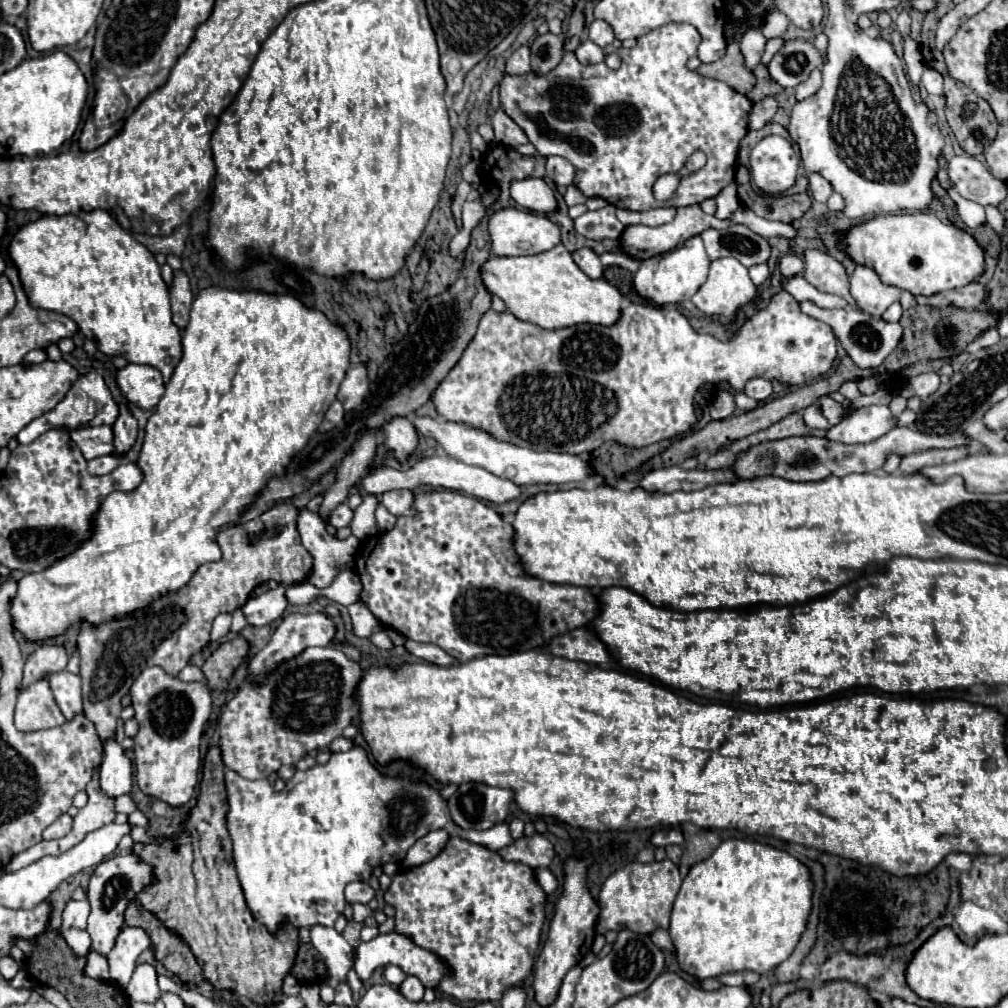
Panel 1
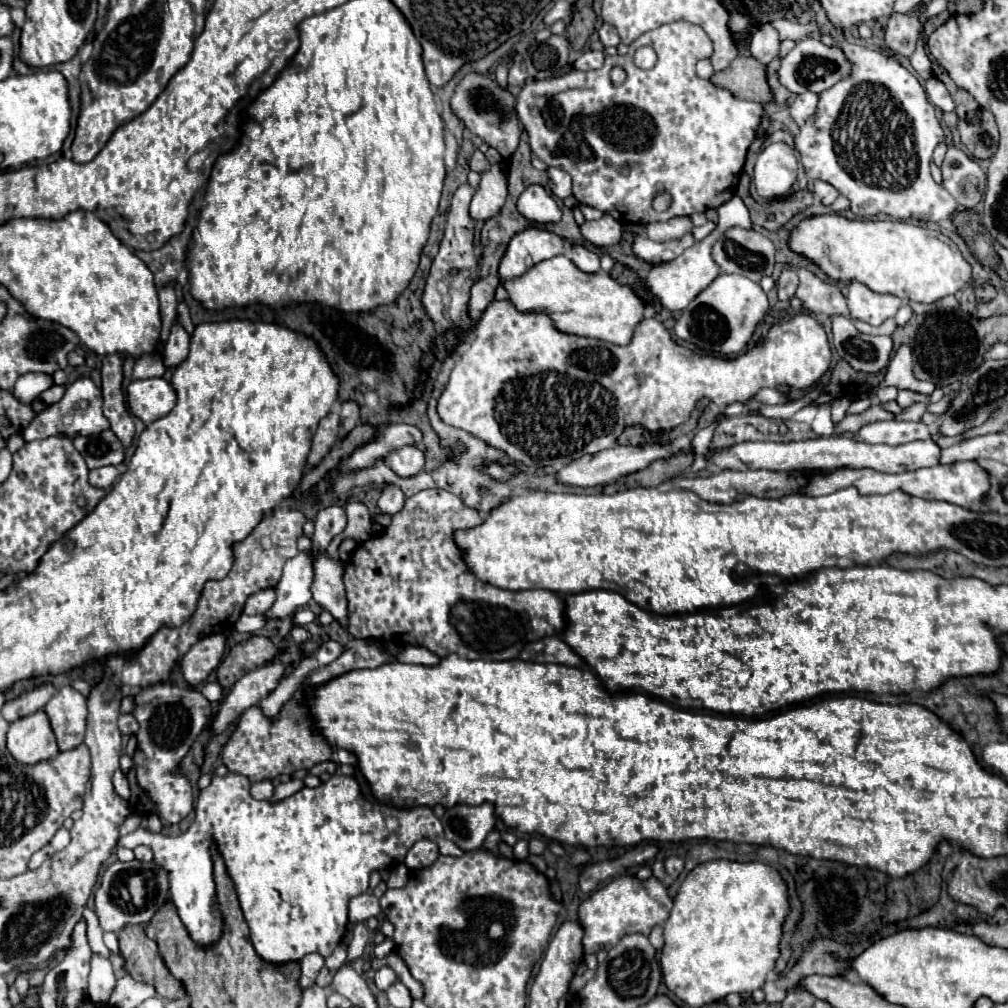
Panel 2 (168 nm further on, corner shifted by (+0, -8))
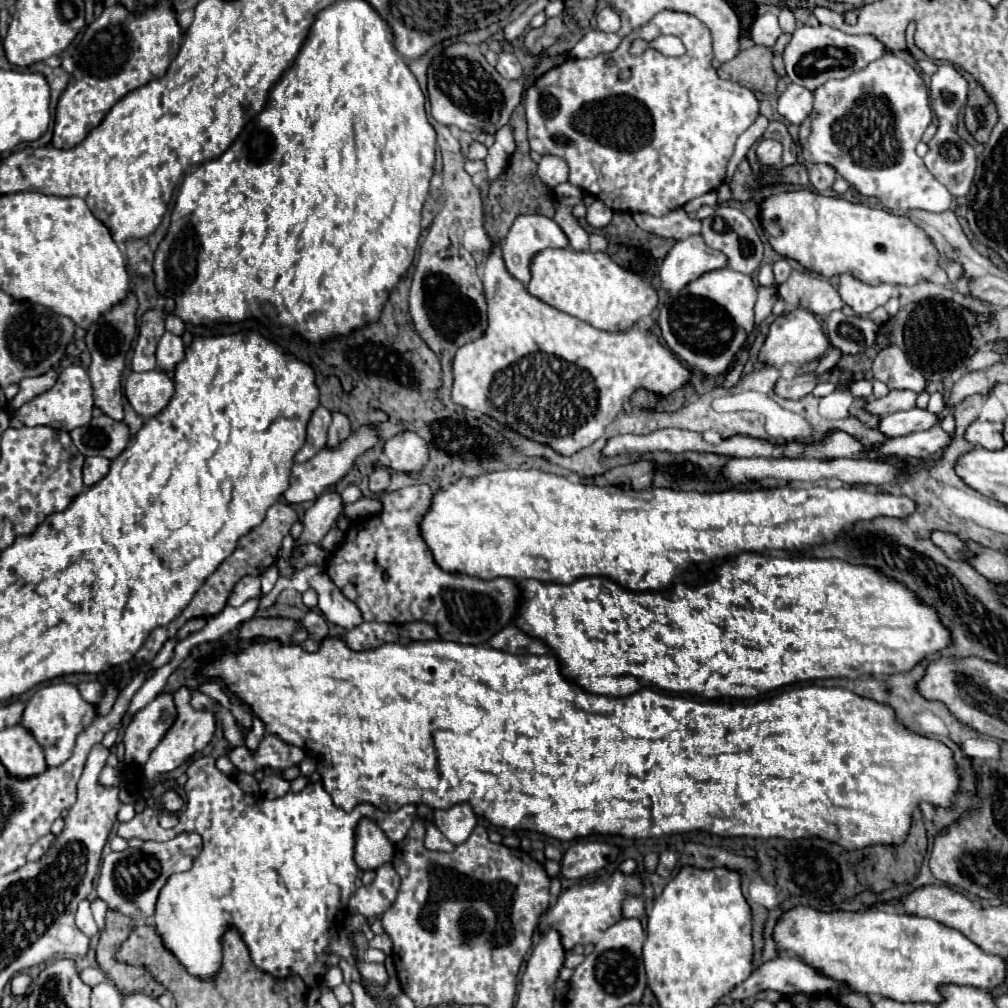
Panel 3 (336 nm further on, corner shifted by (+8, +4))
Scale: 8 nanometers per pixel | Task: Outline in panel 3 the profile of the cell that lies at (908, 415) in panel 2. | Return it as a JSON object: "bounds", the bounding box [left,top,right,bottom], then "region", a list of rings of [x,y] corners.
{"bounds":[872,345,926,391],"region":[[[890,345],[882,349],[872,363],[874,379],[886,383],[890,389],[910,389],[910,391],[924,391],[926,379],[924,375],[914,369],[902,349]]]}

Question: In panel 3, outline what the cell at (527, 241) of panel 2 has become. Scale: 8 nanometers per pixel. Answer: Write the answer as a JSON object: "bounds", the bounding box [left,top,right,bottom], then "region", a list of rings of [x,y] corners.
{"bounds":[500,215,568,281],"region":[[[518,215],[506,239],[500,243],[502,257],[508,273],[522,281],[530,281],[530,261],[546,247],[566,247],[568,237],[564,231],[544,215]]]}

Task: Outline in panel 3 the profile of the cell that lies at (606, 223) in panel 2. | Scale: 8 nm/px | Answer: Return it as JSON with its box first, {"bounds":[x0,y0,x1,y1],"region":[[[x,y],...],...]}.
{"bounds":[586,199,614,229],"region":[[[594,199],[594,203],[588,207],[586,221],[588,221],[592,227],[602,229],[602,227],[606,227],[606,225],[612,221],[612,215],[614,215],[614,211],[612,211],[612,209],[604,207],[604,205],[602,205],[602,201]]]}

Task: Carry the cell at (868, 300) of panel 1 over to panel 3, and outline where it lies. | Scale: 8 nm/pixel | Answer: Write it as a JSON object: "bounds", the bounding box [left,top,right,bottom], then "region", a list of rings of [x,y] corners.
{"bounds":[838,273,894,315],"region":[[[844,273],[840,275],[840,287],[838,293],[842,301],[854,309],[856,315],[868,315],[876,307],[884,305],[894,295],[894,285],[866,285],[852,275]]]}

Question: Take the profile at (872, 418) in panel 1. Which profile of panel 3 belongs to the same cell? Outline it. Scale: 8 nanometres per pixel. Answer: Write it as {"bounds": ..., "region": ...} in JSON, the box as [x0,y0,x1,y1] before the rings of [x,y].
{"bounds":[878,409,938,437],"region":[[[910,409],[910,411],[896,411],[890,415],[884,415],[878,423],[878,431],[886,437],[900,437],[914,431],[930,429],[938,423],[938,417],[926,409]]]}

